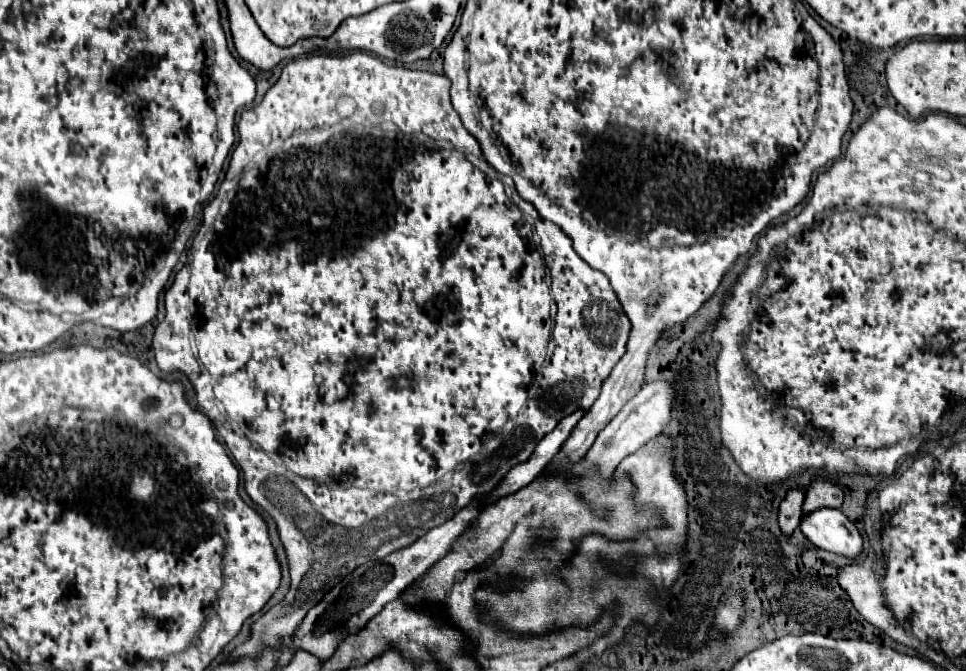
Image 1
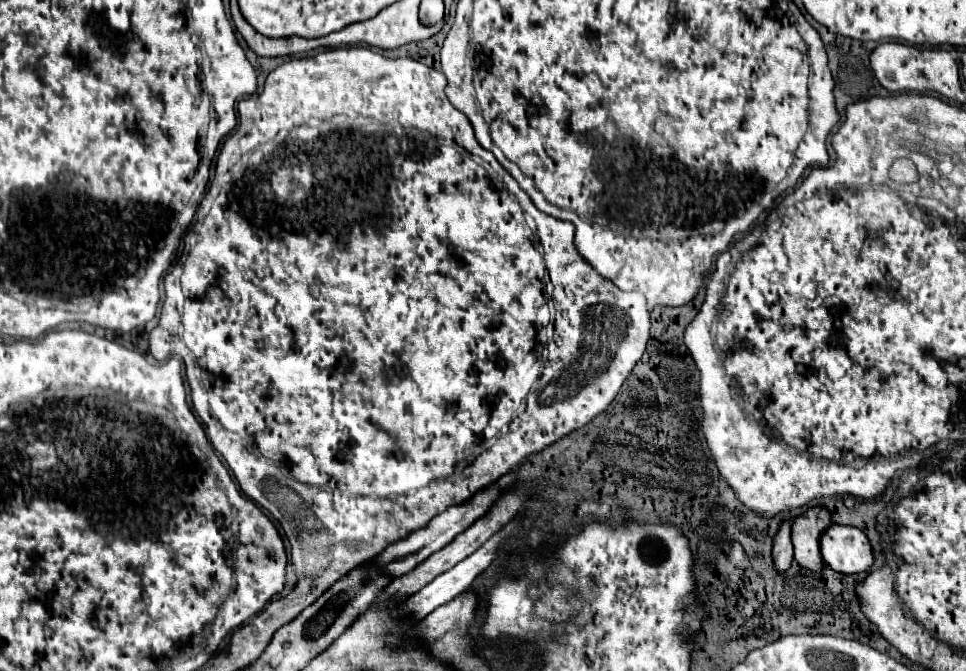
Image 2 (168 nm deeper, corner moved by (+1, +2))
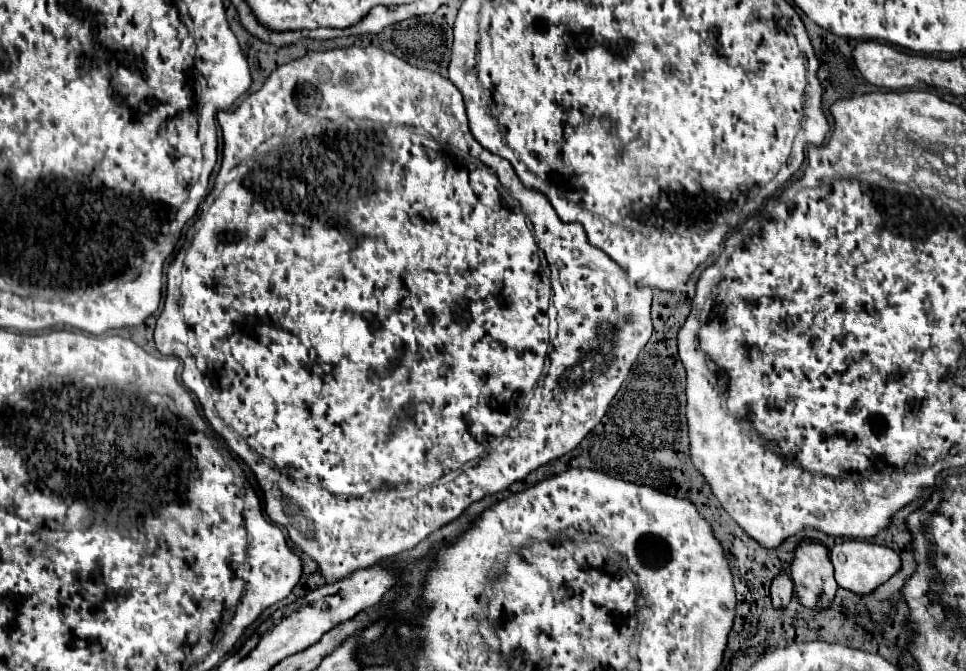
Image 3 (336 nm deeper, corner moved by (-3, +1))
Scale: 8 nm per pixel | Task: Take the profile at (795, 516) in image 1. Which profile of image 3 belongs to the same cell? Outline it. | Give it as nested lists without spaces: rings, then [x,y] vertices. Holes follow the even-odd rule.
[[[782,572],[780,576],[774,578],[772,582],[772,606],[776,610],[784,610],[788,606],[788,602],[792,600],[792,594],[794,594],[794,586],[792,586],[792,580],[786,572]]]

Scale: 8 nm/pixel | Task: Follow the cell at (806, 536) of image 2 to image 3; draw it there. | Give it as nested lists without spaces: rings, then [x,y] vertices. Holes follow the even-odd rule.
[[[802,542],[796,548],[790,578],[794,584],[794,594],[804,608],[824,610],[832,606],[838,584],[834,580],[828,550],[822,544]]]

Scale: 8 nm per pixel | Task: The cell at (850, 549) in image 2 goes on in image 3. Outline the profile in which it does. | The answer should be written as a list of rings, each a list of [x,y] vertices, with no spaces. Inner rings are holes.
[[[846,540],[842,544],[836,544],[830,552],[830,560],[834,564],[838,586],[860,596],[872,594],[878,586],[882,586],[890,576],[894,576],[900,570],[900,556],[894,550],[862,540]]]

